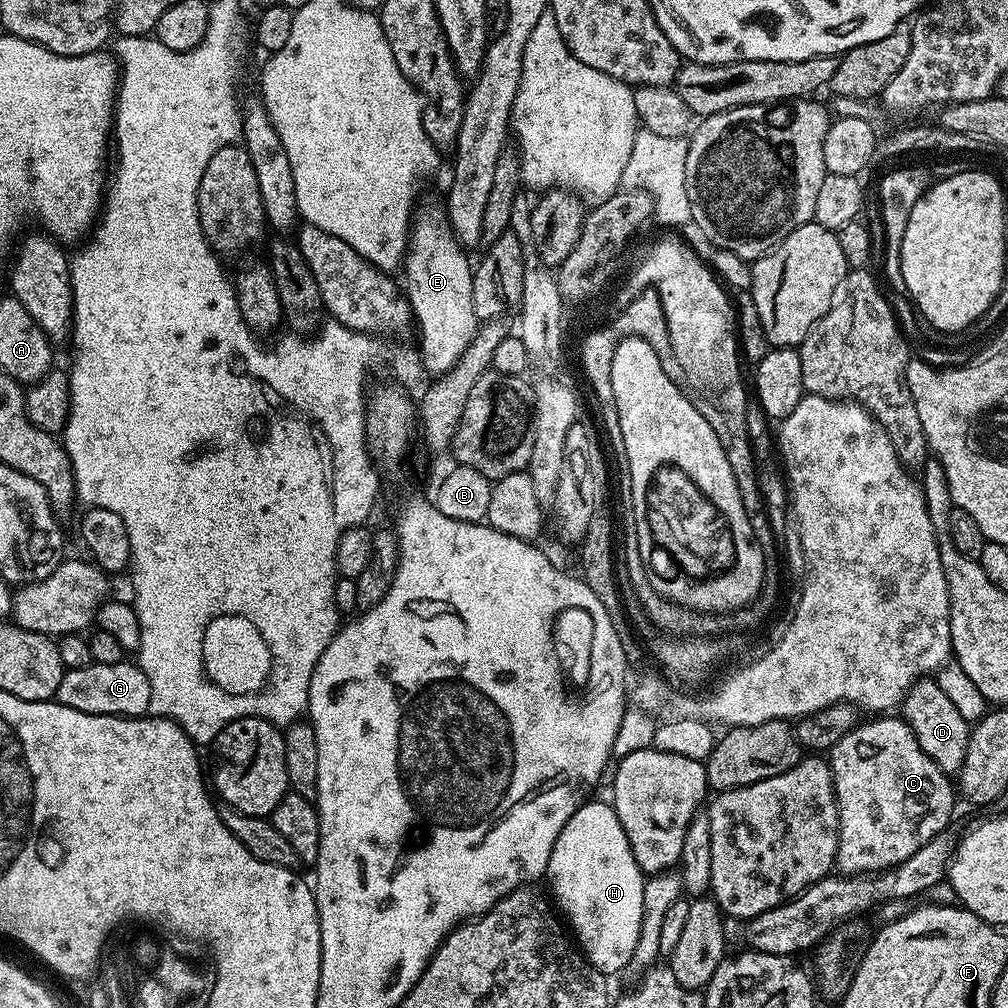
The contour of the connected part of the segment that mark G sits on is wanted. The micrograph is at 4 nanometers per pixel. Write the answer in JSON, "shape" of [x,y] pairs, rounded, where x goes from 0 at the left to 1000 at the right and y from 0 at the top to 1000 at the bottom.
{"shape":[[[126,654],[118,655],[115,659],[86,659],[80,663],[68,663],[63,668],[62,677],[55,688],[55,695],[62,700],[69,700],[69,704],[81,704],[85,708],[98,710],[121,710],[124,712],[143,712],[148,709],[149,677],[139,664],[138,658],[127,659]]]}

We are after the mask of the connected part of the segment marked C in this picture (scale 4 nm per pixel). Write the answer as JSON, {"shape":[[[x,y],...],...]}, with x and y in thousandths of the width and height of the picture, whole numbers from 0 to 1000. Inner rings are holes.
{"shape":[[[881,708],[876,712],[865,712],[862,718],[857,718],[857,716],[850,717],[848,722],[844,722],[825,741],[823,744],[823,757],[825,759],[827,780],[829,781],[829,797],[833,799],[833,834],[831,835],[831,843],[829,844],[828,860],[834,866],[868,867],[876,862],[891,859],[895,855],[899,855],[899,851],[903,851],[903,847],[907,847],[907,843],[919,839],[919,835],[923,835],[923,831],[934,828],[939,822],[937,820],[939,819],[940,813],[944,810],[945,775],[922,752],[919,744],[915,744],[915,740],[911,740],[911,732],[907,732],[907,724],[903,724],[903,720],[897,713],[889,711],[888,714],[885,708]]]}

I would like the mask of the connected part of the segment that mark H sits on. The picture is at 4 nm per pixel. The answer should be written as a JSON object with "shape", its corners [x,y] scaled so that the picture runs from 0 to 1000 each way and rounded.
{"shape":[[[584,793],[563,813],[562,819],[558,819],[558,827],[554,827],[550,843],[546,843],[542,874],[544,873],[544,881],[548,884],[547,892],[558,909],[560,904],[559,912],[569,926],[569,933],[575,943],[594,964],[607,970],[610,969],[610,964],[626,957],[629,940],[633,938],[633,927],[637,923],[637,883],[641,866],[629,853],[629,843],[625,843],[621,823],[617,823],[617,815],[613,815],[613,808],[607,803],[606,797],[599,795],[598,798],[591,793]]]}

